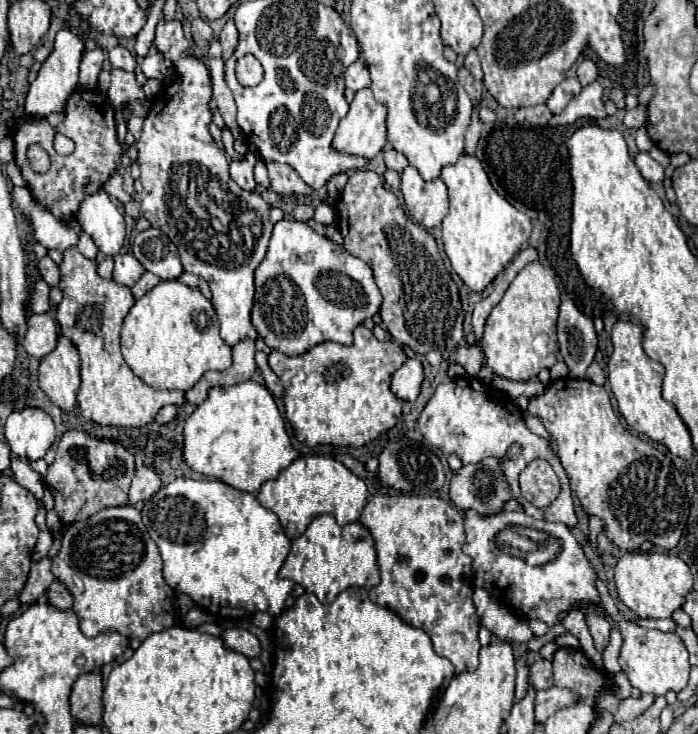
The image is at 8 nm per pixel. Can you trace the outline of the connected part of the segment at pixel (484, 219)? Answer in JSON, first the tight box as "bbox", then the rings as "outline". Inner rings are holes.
{"bbox":[440,153,530,291],"outline":[[[462,153],[458,163],[442,169],[440,177],[450,195],[450,211],[442,221],[444,251],[458,277],[472,291],[482,291],[528,241],[530,219],[492,187],[480,159],[474,155]]]}

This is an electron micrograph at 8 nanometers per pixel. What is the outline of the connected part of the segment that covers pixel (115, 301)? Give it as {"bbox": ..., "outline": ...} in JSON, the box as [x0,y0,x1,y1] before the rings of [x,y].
{"bbox":[56,247,184,427],"outline":[[[76,247],[64,251],[58,287],[62,287],[64,293],[62,303],[56,307],[58,327],[60,333],[78,349],[81,361],[78,405],[88,421],[118,427],[144,427],[164,405],[184,405],[182,391],[152,389],[142,383],[142,379],[138,379],[122,359],[120,329],[124,317],[134,305],[134,297],[128,287],[118,285],[112,279],[102,279],[96,273],[96,261],[86,259]]]}

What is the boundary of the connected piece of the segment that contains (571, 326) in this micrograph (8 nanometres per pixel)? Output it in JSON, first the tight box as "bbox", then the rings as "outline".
{"bbox":[558,299,598,379],"outline":[[[566,299],[566,301],[562,301],[562,305],[560,305],[560,317],[558,317],[558,343],[560,343],[562,357],[564,357],[566,365],[570,367],[570,377],[582,379],[582,377],[586,375],[588,365],[590,365],[592,359],[594,359],[598,339],[596,339],[596,331],[594,331],[592,319],[586,317],[584,313],[580,313],[572,299]]]}

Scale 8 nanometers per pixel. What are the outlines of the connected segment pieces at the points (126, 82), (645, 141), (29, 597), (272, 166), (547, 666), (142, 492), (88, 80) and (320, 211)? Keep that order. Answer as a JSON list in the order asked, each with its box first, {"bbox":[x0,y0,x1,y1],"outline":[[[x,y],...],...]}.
[{"bbox":[108,69,150,109],"outline":[[[114,69],[112,71],[112,83],[108,89],[108,99],[114,109],[120,109],[126,101],[138,101],[144,107],[150,107],[150,99],[146,99],[142,85],[136,81],[134,73]]]},{"bbox":[635,127,654,151],"outline":[[[645,127],[638,129],[635,142],[640,151],[650,151],[650,149],[654,146],[654,143],[648,136]]]},{"bbox":[18,557,54,605],"outline":[[[46,557],[38,563],[32,563],[32,569],[30,569],[30,579],[26,583],[26,587],[22,589],[22,593],[18,595],[18,601],[20,605],[28,605],[28,603],[36,603],[44,589],[50,587],[50,583],[54,581],[54,575],[50,571],[50,565],[52,565],[52,559]]]},{"bbox":[266,163,312,195],"outline":[[[266,163],[266,167],[268,167],[272,189],[277,194],[306,195],[306,193],[312,193],[312,187],[308,187],[290,165],[284,165],[284,163]]]},{"bbox":[528,659,552,691],"outline":[[[538,659],[536,663],[532,663],[528,681],[536,691],[548,689],[552,685],[552,663],[546,659]]]},{"bbox":[130,467,162,505],"outline":[[[150,467],[136,469],[136,475],[132,479],[132,489],[130,489],[130,503],[134,505],[138,501],[148,501],[160,487],[162,481],[154,469]]]},{"bbox":[78,47,104,89],"outline":[[[100,47],[86,51],[84,57],[82,57],[82,63],[80,63],[78,87],[82,87],[82,89],[96,89],[98,73],[100,73],[102,65],[104,65],[104,51]]]},{"bbox":[314,205,336,225],"outline":[[[318,205],[314,209],[314,220],[323,225],[330,225],[336,222],[336,211],[335,207],[326,207],[326,205]]]}]

